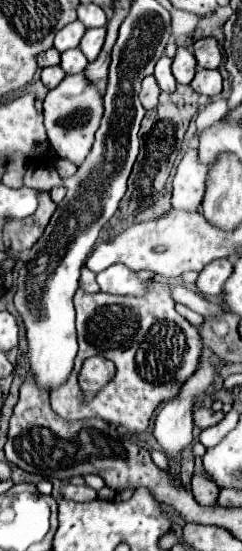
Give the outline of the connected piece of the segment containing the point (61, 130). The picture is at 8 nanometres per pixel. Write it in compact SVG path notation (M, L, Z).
M85 72L69 74L63 78L63 82L49 90L43 102L45 110L45 130L51 140L53 150L59 158L71 160L77 168L87 158L87 152L91 152L91 144L95 142L95 132L101 124L103 116L103 96L95 84L91 84L85 76Z

